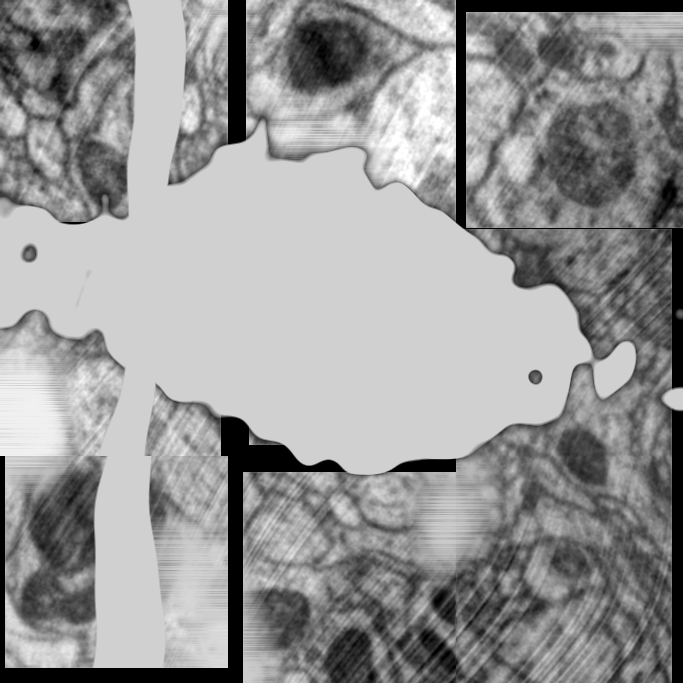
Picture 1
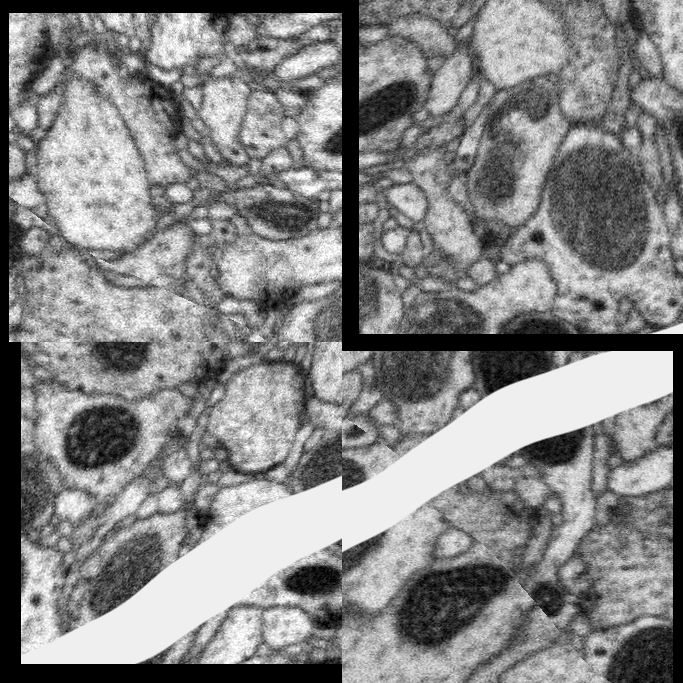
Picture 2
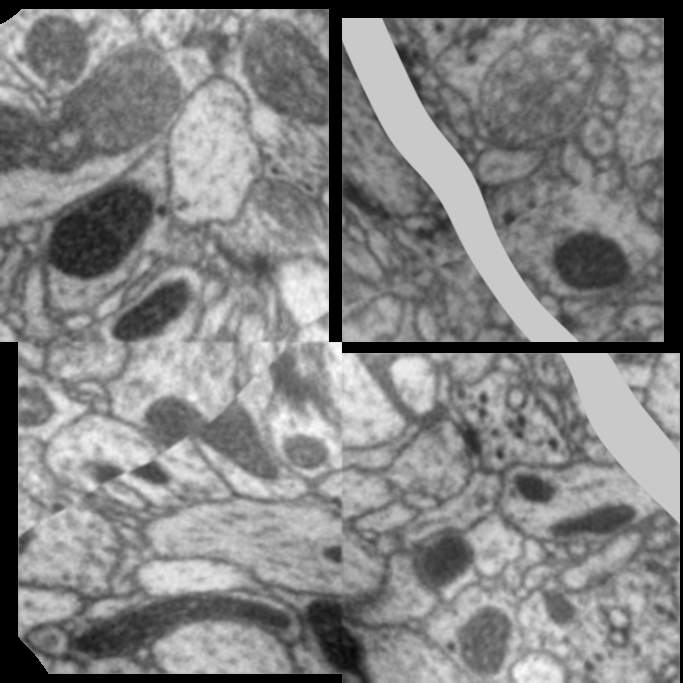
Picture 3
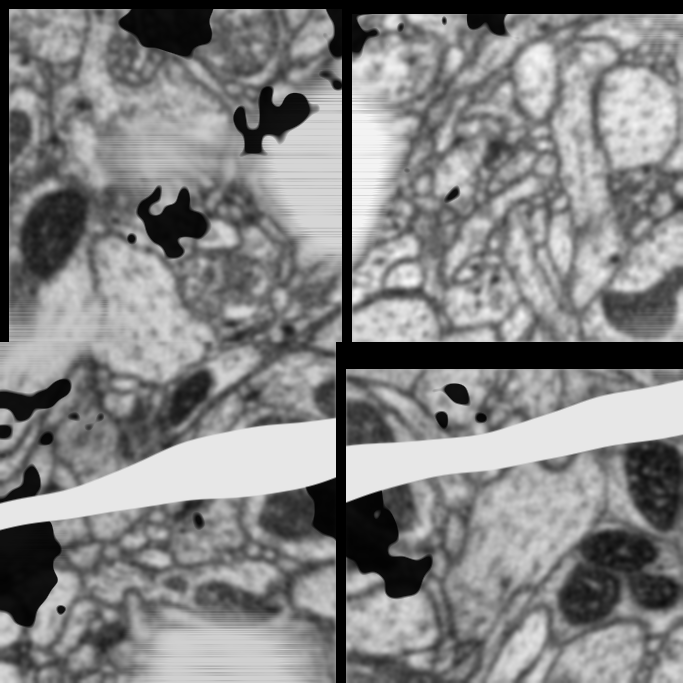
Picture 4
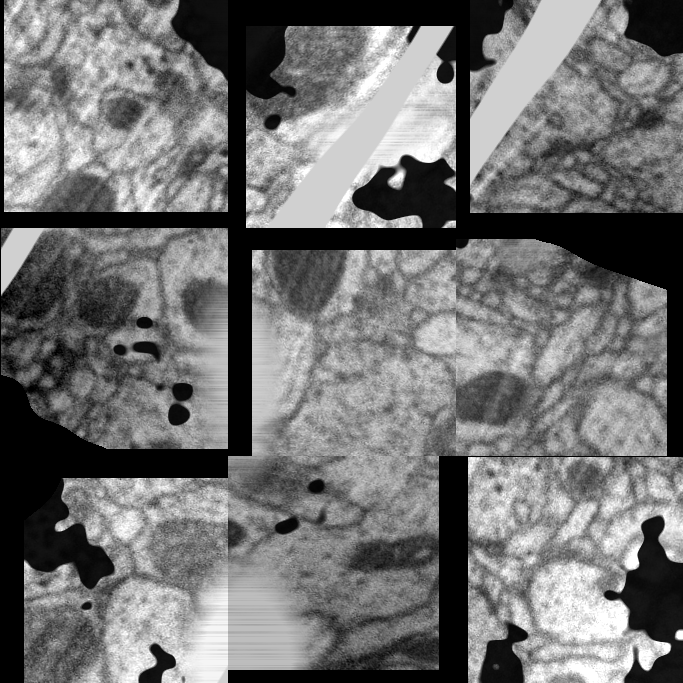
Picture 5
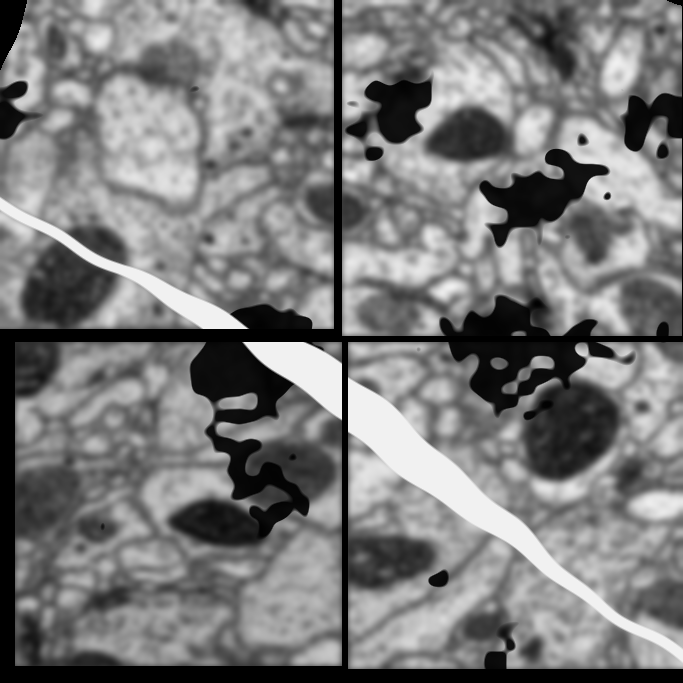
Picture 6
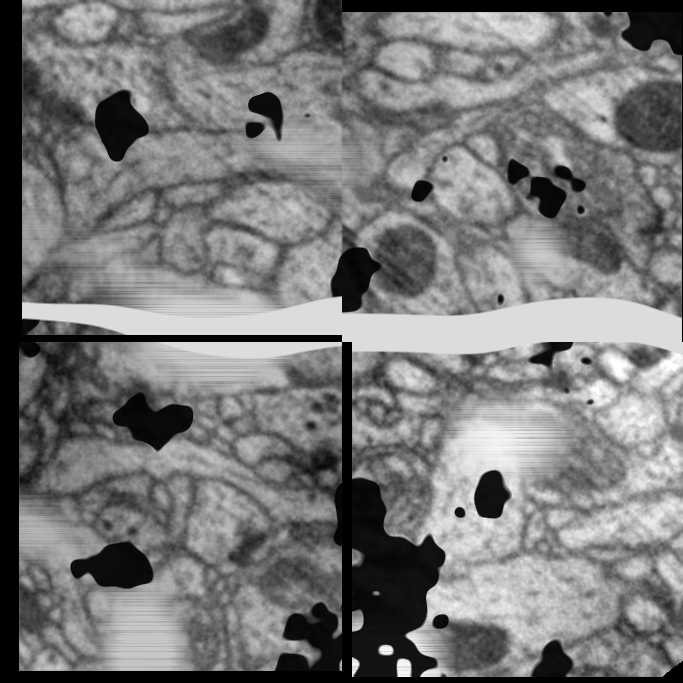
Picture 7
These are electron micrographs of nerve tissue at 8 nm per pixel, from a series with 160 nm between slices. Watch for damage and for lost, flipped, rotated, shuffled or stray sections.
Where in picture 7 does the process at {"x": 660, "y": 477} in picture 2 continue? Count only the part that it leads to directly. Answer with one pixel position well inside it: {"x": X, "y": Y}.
{"x": 88, "y": 21}

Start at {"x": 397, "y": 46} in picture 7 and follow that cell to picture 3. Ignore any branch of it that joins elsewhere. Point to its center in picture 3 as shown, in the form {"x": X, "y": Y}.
{"x": 177, "y": 578}

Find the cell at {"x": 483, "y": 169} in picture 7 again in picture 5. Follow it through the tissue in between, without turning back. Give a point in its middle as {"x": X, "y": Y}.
{"x": 211, "y": 291}

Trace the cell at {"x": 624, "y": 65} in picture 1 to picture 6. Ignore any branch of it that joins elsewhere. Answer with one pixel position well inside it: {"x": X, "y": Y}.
{"x": 97, "y": 40}

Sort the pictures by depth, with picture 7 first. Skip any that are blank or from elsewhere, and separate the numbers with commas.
7, 4, 1, 3, 5, 6, 2

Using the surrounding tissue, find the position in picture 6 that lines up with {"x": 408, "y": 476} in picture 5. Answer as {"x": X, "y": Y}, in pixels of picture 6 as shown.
{"x": 439, "y": 439}

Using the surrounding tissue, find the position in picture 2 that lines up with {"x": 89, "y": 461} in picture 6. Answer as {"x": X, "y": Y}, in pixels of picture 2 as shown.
{"x": 165, "y": 514}

